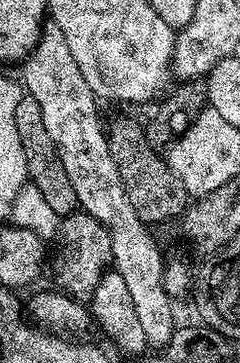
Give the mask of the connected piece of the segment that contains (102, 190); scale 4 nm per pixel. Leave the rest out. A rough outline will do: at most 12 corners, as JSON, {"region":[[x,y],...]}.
{"region":[[54,20],[23,59],[82,213],[111,232],[148,347],[177,328],[165,257]]}

